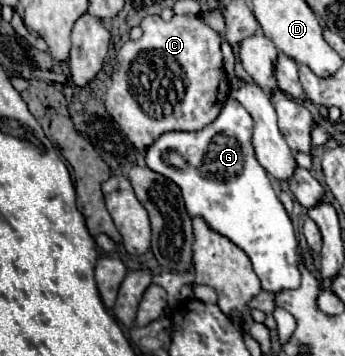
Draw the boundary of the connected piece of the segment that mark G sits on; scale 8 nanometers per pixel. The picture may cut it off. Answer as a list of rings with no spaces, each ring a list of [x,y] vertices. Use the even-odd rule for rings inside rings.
[[[228,99],[220,115],[200,131],[194,131],[194,133],[170,131],[160,135],[160,139],[156,139],[152,147],[148,147],[146,165],[152,171],[172,179],[180,187],[186,203],[186,211],[192,219],[202,217],[210,229],[228,237],[234,245],[238,245],[250,257],[254,271],[260,277],[262,289],[278,293],[280,289],[292,289],[300,285],[298,261],[302,257],[298,255],[294,227],[284,205],[276,197],[264,167],[258,163],[252,151],[252,117],[244,107],[240,107],[240,103],[236,103],[234,99]]]

